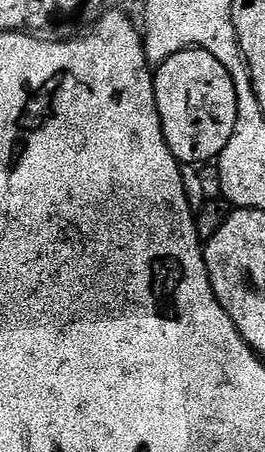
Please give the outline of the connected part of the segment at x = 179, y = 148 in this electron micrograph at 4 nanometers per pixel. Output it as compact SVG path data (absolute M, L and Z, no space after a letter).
M185 49L172 55L157 66L154 94L164 139L179 164L207 164L228 147L228 139L236 131L236 87L220 59L203 49Z

